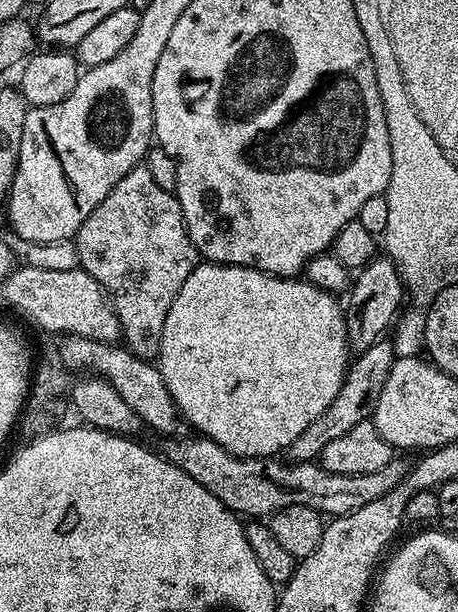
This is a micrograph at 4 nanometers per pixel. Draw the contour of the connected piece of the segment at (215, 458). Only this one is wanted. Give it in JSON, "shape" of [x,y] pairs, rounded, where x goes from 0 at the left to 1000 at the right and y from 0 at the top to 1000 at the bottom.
{"shape":[[[432,709],[365,716],[354,724],[354,743],[395,768],[404,768],[404,775],[413,775],[430,788],[439,788],[439,794],[448,794],[448,801],[467,807],[500,835],[531,846],[590,846],[622,827],[675,827],[683,833],[703,837],[714,846],[751,843],[771,833],[788,833],[788,827],[806,827],[806,820],[823,820],[823,814],[836,812],[838,807],[849,807],[849,801],[869,794],[889,779],[893,770],[893,758],[871,748],[854,750],[847,758],[832,761],[832,768],[814,768],[806,775],[736,775],[721,771],[697,755],[640,758],[609,748],[570,745],[535,748],[533,745],[511,745],[500,735],[474,729],[474,722],[465,722],[456,714]]]}

